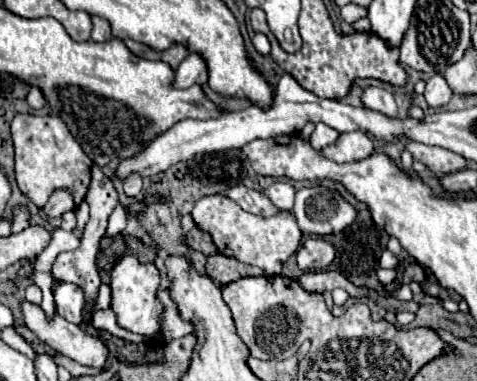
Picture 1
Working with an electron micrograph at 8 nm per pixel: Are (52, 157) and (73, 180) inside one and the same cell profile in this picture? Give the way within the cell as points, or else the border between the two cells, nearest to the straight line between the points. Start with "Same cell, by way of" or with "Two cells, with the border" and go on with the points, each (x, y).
Same cell, by way of (53, 175)

